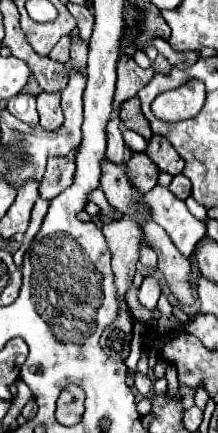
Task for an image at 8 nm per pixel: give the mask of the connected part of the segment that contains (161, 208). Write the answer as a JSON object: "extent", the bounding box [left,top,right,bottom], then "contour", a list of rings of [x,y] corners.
{"extent":[144,185,202,257],"contour":[[[156,185],[156,189],[144,195],[144,205],[148,205],[152,219],[162,225],[178,251],[184,257],[190,257],[196,243],[202,239],[202,221],[186,209],[184,201],[162,185]]]}

